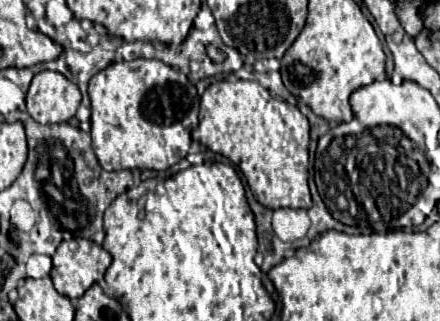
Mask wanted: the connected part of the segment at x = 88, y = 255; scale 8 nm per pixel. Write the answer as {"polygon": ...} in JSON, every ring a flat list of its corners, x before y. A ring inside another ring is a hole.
{"polygon":[[72,238,71,248,61,242,53,254,51,280,59,294,77,300,83,292,99,282,111,264,111,254,93,240]]}

